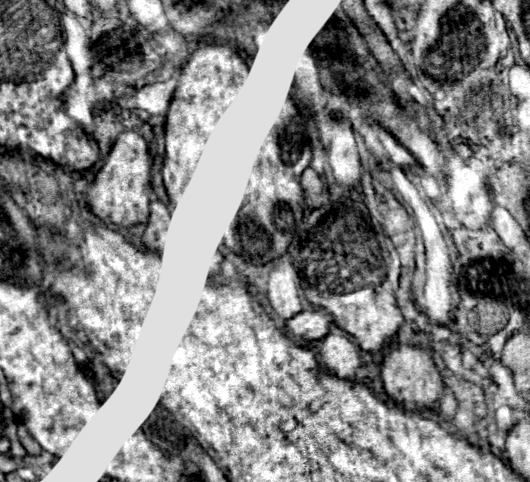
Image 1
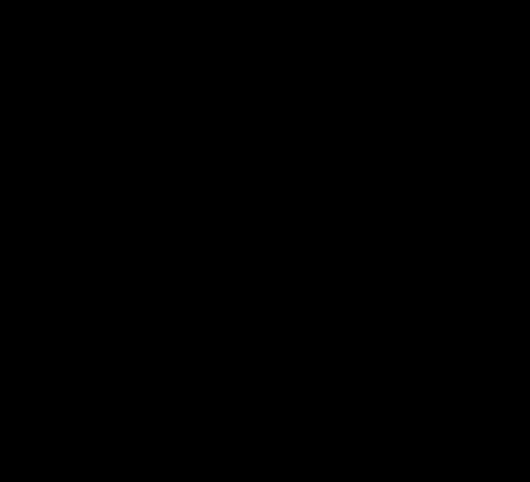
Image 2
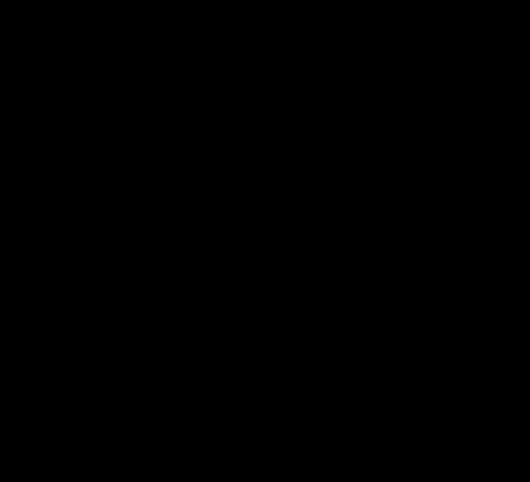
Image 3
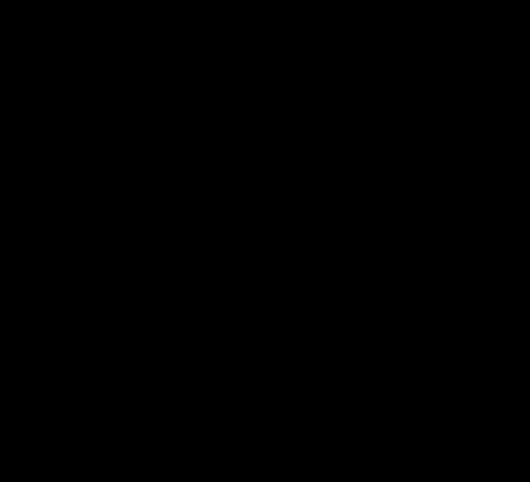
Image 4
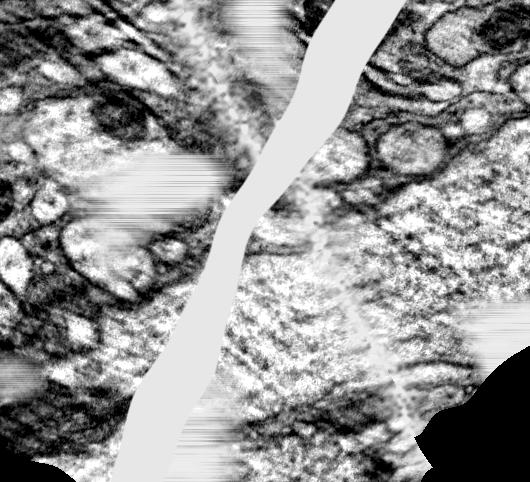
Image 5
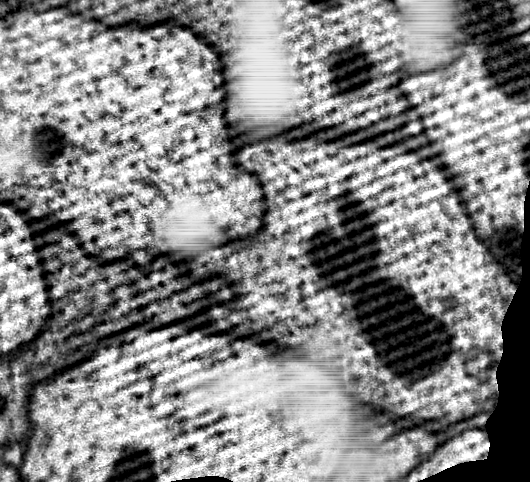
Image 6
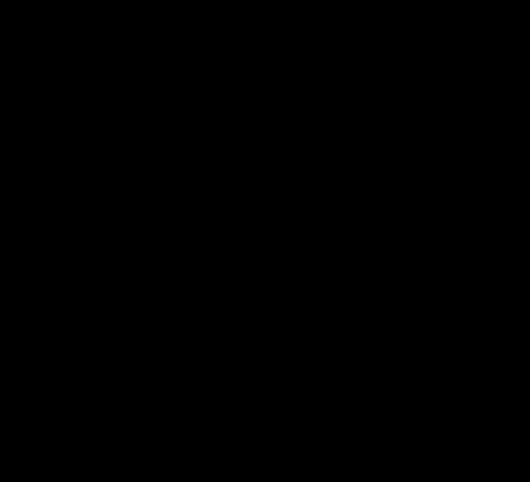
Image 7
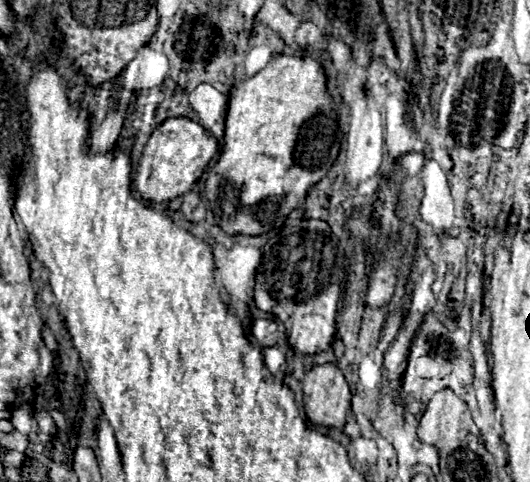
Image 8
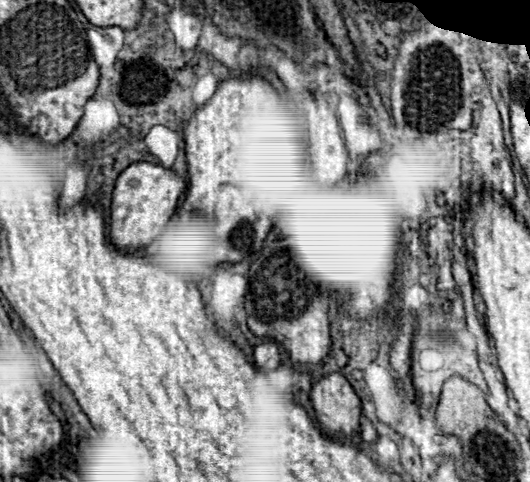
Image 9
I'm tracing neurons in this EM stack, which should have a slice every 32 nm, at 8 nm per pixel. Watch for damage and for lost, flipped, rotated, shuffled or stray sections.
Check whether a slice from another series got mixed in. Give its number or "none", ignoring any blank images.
6

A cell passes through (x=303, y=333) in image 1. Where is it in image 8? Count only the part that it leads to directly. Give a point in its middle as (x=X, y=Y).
(x=267, y=332)

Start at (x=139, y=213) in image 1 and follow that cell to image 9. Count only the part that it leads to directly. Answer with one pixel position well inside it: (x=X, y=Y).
(x=145, y=198)

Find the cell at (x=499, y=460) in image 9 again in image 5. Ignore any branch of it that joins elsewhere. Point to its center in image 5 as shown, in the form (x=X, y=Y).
(x=460, y=37)

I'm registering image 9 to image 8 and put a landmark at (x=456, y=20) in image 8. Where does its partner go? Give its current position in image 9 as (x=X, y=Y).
(x=391, y=14)

